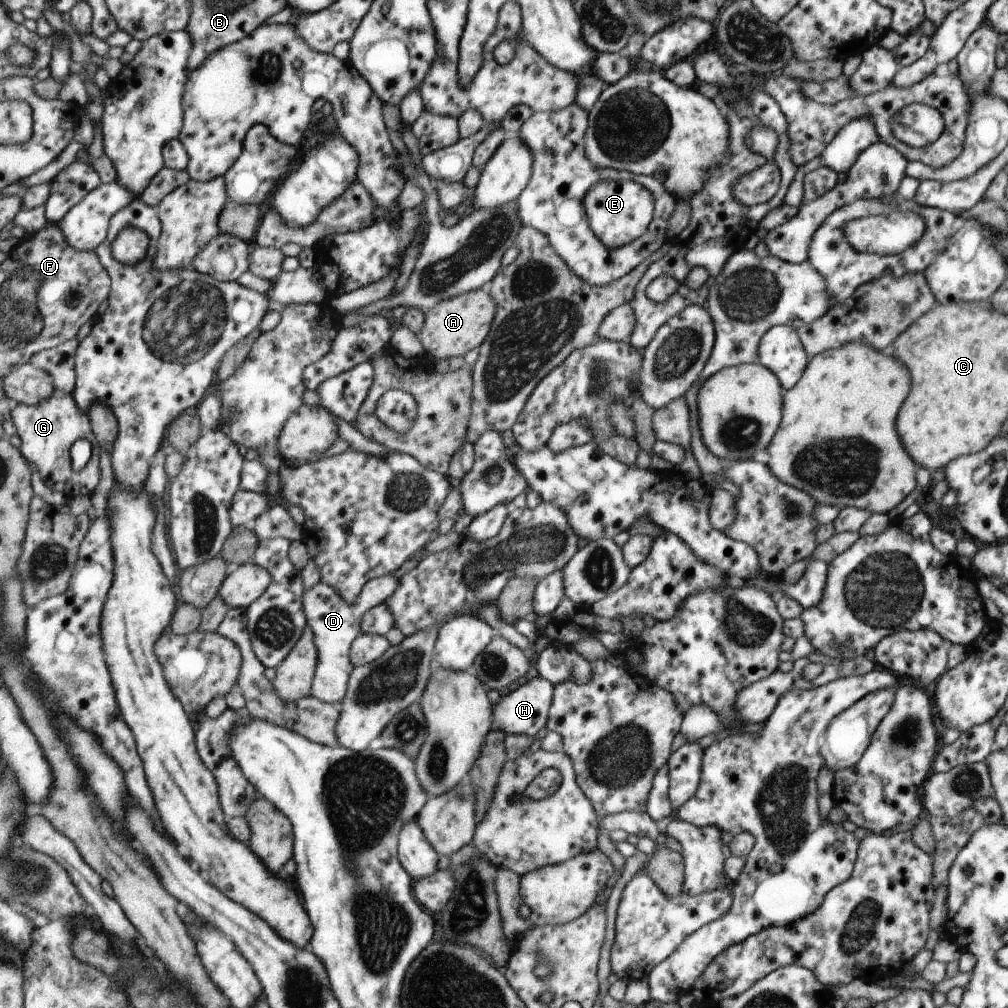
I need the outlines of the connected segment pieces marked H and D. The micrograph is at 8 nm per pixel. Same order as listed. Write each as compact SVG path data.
M536 676L527 678L527 682L523 682L523 686L519 686L517 690L511 690L509 694L501 694L501 700L493 708L496 730L503 732L505 735L535 736L537 730L546 723L552 692L553 685L548 680Z
M392 575L372 578L359 590L353 604L347 604L345 598L333 586L321 581L311 590L305 589L303 606L305 607L308 624L315 634L315 644L319 649L318 669L315 673L311 695L323 702L342 703L347 696L347 681L353 667L350 661L349 650L354 638L360 633L359 624L363 614L372 607L381 605L398 586L397 578Z

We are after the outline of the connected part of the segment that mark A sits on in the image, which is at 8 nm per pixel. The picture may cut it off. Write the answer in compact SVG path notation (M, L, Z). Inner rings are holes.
M480 288L437 302L434 308L424 312L423 326L416 334L426 359L431 362L451 356L463 357L467 351L481 345L489 336L496 308L494 299Z

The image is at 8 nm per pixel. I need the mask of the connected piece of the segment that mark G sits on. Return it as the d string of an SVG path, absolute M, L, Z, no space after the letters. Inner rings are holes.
M56 392L53 397L43 400L39 406L14 403L12 415L17 427L17 435L21 440L20 451L31 464L37 464L47 486L62 492L68 499L80 495L90 498L101 478L102 448L95 436L90 415L79 408L74 396ZM79 438L85 438L91 442L92 455L82 470L73 471L71 448Z

